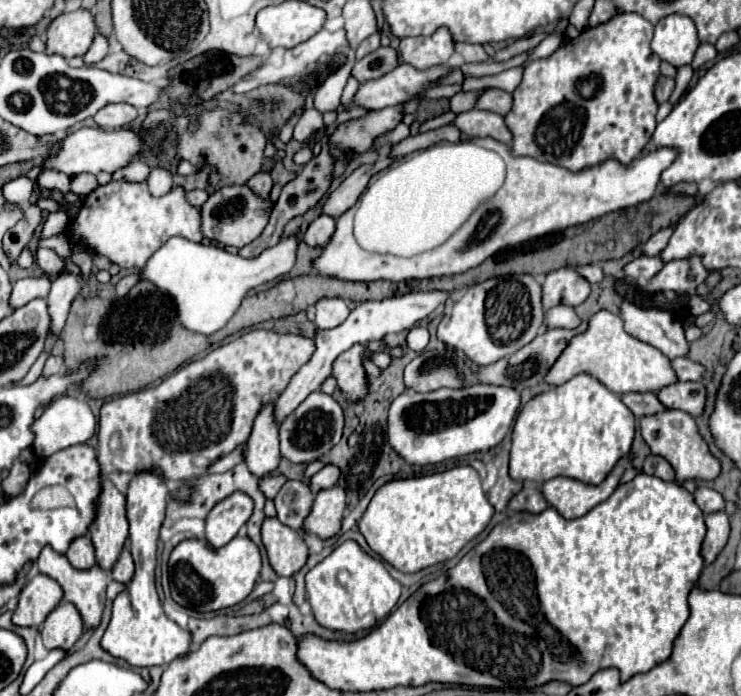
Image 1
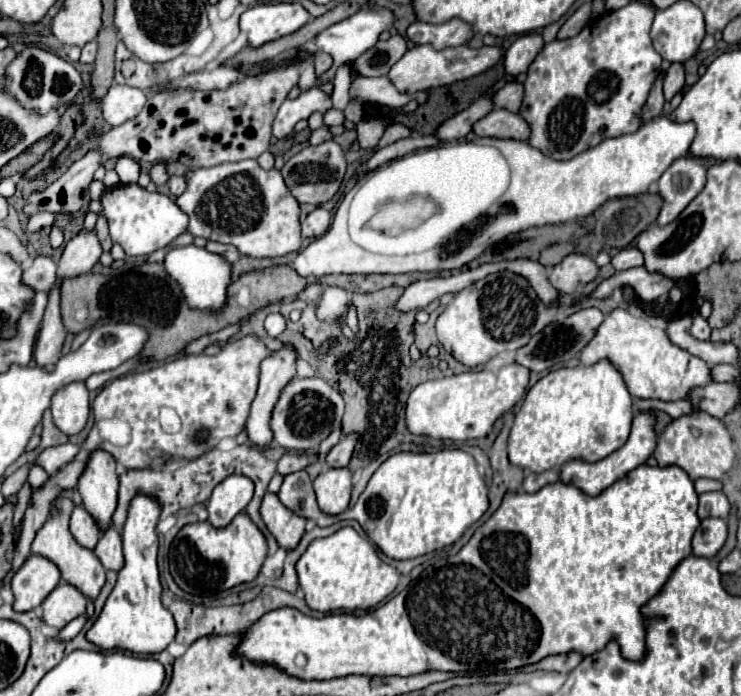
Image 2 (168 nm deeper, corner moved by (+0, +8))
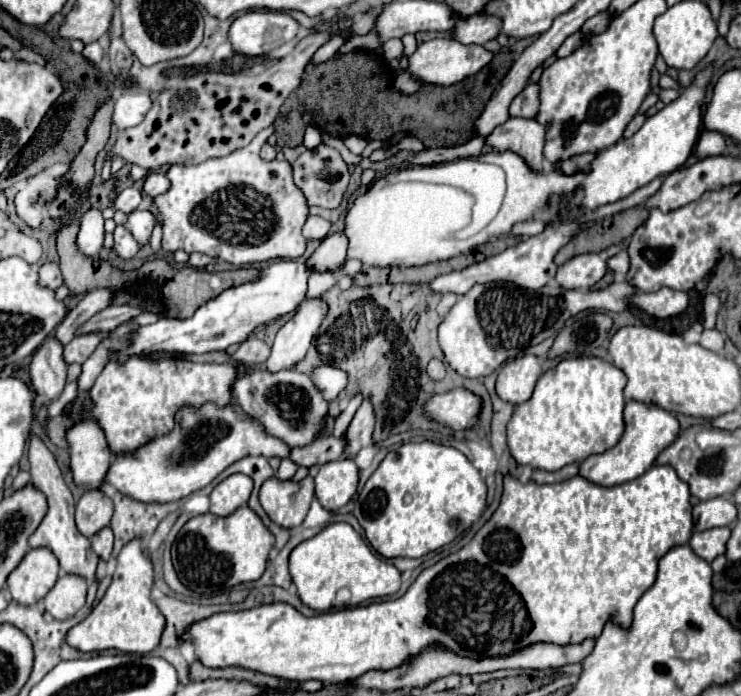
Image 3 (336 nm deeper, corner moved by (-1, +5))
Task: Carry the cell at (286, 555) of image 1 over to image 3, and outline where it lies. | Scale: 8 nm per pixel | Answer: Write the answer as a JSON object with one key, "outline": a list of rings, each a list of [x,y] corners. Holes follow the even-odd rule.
{"outline":[[[308,475],[304,481],[278,481],[268,479],[260,489],[260,503],[268,517],[282,529],[302,525],[314,497],[314,479]]]}

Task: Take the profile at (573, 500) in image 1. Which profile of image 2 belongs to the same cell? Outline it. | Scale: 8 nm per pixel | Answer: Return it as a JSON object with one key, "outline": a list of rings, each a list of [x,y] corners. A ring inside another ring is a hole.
{"outline":[[[641,410],[635,414],[633,418],[633,426],[631,426],[631,436],[629,440],[619,448],[615,450],[613,454],[605,456],[603,460],[599,462],[583,462],[583,460],[571,460],[567,462],[563,468],[561,468],[561,482],[567,482],[567,484],[573,484],[577,488],[581,488],[583,492],[595,496],[599,492],[603,492],[605,488],[609,488],[611,484],[615,484],[617,480],[621,480],[623,476],[627,476],[631,470],[635,470],[637,466],[645,464],[649,460],[649,456],[653,454],[655,446],[657,446],[657,434],[655,434],[655,422],[657,418],[653,414],[649,414],[649,410]]]}

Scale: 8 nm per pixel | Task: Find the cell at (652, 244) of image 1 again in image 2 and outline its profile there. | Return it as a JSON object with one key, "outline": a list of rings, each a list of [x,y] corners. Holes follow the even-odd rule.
{"outline":[[[679,158],[663,172],[657,182],[659,194],[663,196],[663,208],[659,212],[657,224],[665,226],[673,222],[681,210],[703,190],[705,186],[705,166],[693,158]]]}

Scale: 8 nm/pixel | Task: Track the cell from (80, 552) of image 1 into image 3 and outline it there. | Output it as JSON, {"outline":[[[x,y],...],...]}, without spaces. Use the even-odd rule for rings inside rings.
{"outline":[[[86,491],[76,503],[76,527],[84,537],[104,529],[114,513],[112,501],[102,491]]]}

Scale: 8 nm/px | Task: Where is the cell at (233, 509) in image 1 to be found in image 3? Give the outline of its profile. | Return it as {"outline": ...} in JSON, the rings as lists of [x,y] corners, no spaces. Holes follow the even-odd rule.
{"outline":[[[236,473],[236,475],[226,477],[210,493],[210,513],[218,515],[218,517],[232,515],[238,507],[248,503],[252,487],[254,487],[254,483],[248,475]]]}

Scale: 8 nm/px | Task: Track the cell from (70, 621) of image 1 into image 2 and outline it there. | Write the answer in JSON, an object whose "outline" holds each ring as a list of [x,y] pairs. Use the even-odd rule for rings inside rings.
{"outline":[[[61,582],[41,604],[43,620],[45,624],[61,630],[65,624],[85,612],[85,604],[87,598],[77,588],[67,582]]]}

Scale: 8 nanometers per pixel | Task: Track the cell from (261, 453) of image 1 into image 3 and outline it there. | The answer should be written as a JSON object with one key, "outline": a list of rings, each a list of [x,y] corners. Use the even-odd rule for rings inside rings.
{"outline":[[[304,299],[298,313],[276,333],[272,353],[264,363],[266,371],[276,373],[282,369],[294,369],[296,363],[306,357],[324,315],[326,303],[322,299]]]}

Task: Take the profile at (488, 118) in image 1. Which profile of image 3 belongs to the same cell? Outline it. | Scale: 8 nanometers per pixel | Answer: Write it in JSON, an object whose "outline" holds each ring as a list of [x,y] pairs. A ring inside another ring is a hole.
{"outline":[[[510,117],[506,123],[498,125],[484,141],[496,151],[514,151],[530,163],[534,169],[542,169],[542,147],[544,147],[544,131],[536,119],[518,119]]]}

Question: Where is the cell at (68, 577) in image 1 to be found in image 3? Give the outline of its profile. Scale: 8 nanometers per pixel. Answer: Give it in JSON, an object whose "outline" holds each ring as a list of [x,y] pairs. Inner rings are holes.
{"outline":[[[32,435],[32,439],[30,439],[28,457],[30,457],[32,485],[38,491],[42,491],[46,495],[46,499],[48,499],[48,513],[42,519],[42,523],[38,525],[38,529],[34,531],[34,535],[30,537],[30,547],[32,549],[36,549],[36,547],[48,547],[56,555],[56,559],[60,561],[60,569],[64,573],[84,577],[86,581],[94,581],[98,557],[94,555],[94,551],[90,547],[90,539],[86,539],[84,535],[80,535],[78,529],[76,529],[76,525],[74,525],[74,499],[72,499],[72,493],[70,493],[68,485],[64,483],[64,477],[60,473],[56,457],[44,445],[44,441],[40,437],[36,437],[36,435]]]}

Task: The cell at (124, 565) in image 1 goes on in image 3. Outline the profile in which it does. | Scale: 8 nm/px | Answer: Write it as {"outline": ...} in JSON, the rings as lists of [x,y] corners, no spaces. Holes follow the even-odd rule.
{"outline":[[[104,527],[102,531],[98,531],[98,535],[94,535],[90,541],[92,541],[92,549],[94,549],[94,553],[96,553],[100,559],[108,561],[108,559],[112,557],[114,535],[112,535],[112,529],[110,529],[110,527]]]}

